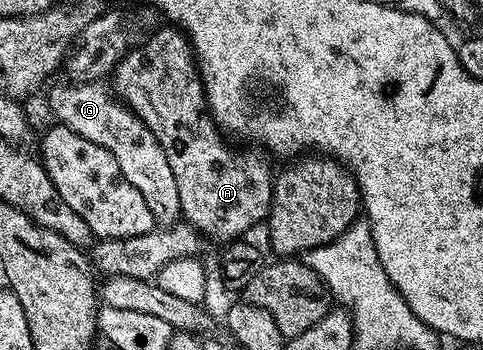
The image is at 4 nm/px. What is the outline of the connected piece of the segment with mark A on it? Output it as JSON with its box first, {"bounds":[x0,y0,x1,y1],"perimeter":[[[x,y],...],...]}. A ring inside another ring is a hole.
{"bounds":[112,27,275,243],"perimeter":[[[159,27],[145,43],[128,51],[112,74],[112,92],[146,124],[148,131],[152,131],[152,135],[156,135],[163,145],[164,155],[168,155],[168,167],[172,167],[172,175],[176,175],[176,187],[180,190],[182,217],[203,238],[210,240],[211,237],[214,241],[229,243],[249,234],[246,232],[253,225],[261,226],[270,216],[275,178],[275,174],[270,173],[271,158],[254,147],[243,148],[246,150],[234,157],[230,150],[231,142],[210,116],[202,76],[198,74],[198,62],[194,60],[194,49],[190,46],[190,38],[181,29]]]}

